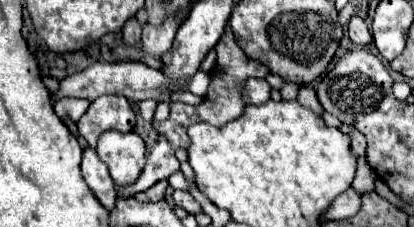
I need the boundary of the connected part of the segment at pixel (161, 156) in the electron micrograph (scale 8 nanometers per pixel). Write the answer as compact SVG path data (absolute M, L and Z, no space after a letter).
M158 136L158 142L156 146L150 150L148 154L148 162L140 174L140 178L132 184L132 186L126 186L126 188L120 188L120 198L126 198L126 196L132 196L136 192L142 192L142 190L148 190L150 186L154 186L156 182L160 180L166 180L170 174L178 172L180 170L180 162L176 160L174 156L174 150L172 146Z

